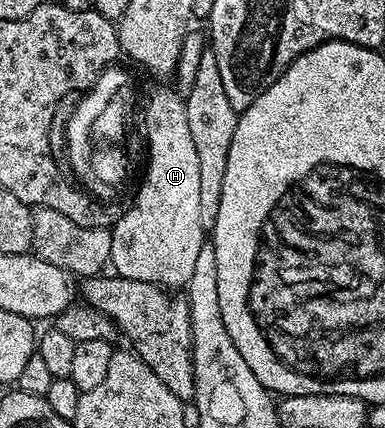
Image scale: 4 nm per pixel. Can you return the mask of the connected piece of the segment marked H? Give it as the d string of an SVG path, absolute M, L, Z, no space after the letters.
M160 89L148 101L148 110L144 113L144 133L148 136L148 145L146 141L148 170L144 173L144 182L141 183L140 190L137 191L136 198L132 201L132 206L117 219L116 225L114 221L111 226L112 246L110 247L110 255L112 256L110 265L119 276L138 279L151 285L159 285L168 291L176 291L172 289L178 288L179 285L180 288L187 286L190 275L194 275L194 259L198 259L198 251L202 251L202 247L206 244L206 226L202 223L202 219L198 219L198 151L194 148L194 139L190 137L190 122L186 119L186 107L184 106L185 98L181 94L179 97L175 93L177 90L172 89Z

